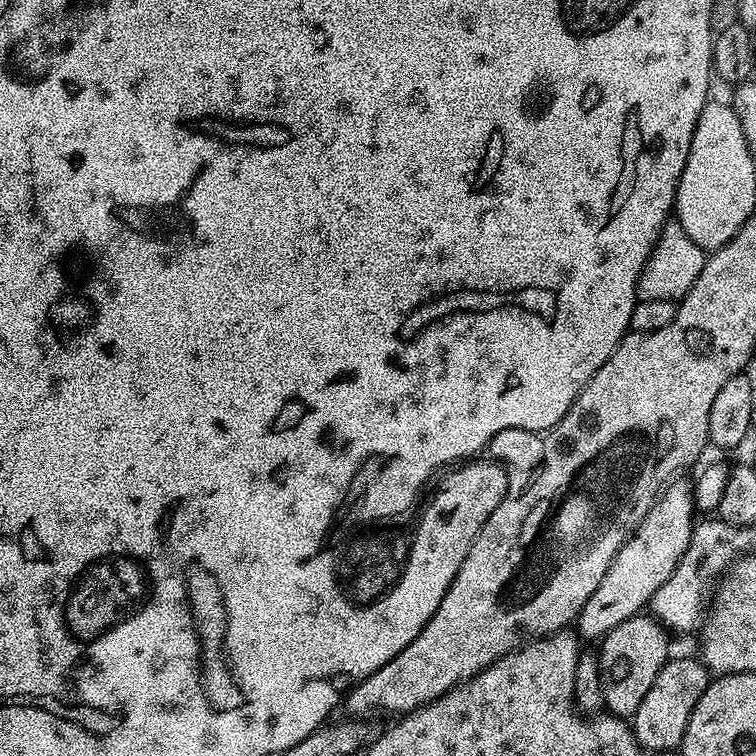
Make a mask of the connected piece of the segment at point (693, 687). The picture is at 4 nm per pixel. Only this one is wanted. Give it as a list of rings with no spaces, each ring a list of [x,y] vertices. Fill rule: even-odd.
[[[672,658],[662,666],[658,678],[654,678],[654,686],[650,686],[646,698],[642,698],[642,706],[638,706],[638,710],[630,718],[632,732],[645,753],[679,749],[690,722],[690,714],[694,706],[698,706],[698,698],[702,698],[709,679],[710,673],[699,659]]]

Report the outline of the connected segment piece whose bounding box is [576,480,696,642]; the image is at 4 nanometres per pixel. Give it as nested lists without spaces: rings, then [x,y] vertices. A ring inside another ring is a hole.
[[[682,480],[671,483],[657,497],[642,522],[620,548],[597,590],[577,616],[577,635],[586,642],[599,641],[614,626],[641,613],[651,603],[659,586],[662,586],[677,568],[689,545],[695,525],[695,497],[691,485],[682,483]]]

